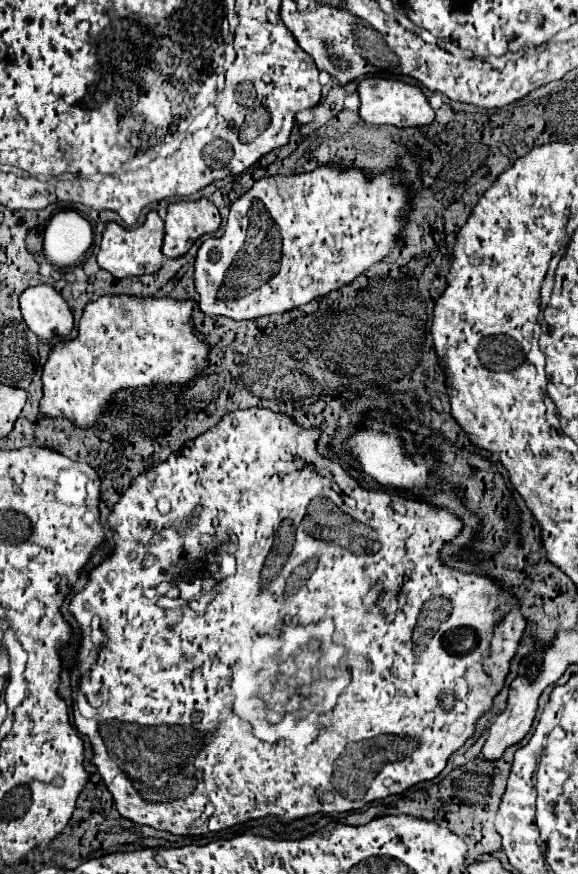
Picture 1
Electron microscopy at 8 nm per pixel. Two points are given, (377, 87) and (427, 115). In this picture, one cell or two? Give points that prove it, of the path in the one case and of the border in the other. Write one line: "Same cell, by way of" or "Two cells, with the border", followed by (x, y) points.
Same cell, by way of (402, 101)

